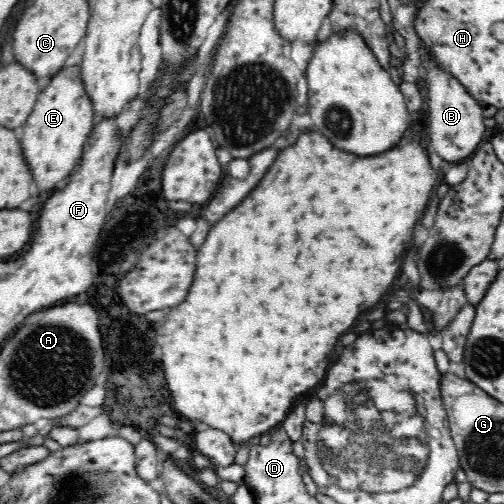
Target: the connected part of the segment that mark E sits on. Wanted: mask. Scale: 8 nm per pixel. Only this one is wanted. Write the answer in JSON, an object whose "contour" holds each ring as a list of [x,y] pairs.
{"contour":[[[78,66],[60,68],[48,85],[40,90],[36,104],[26,120],[22,132],[24,158],[34,174],[34,182],[40,190],[54,190],[62,186],[80,162],[84,144],[94,126],[93,102],[85,92],[81,71]]]}

